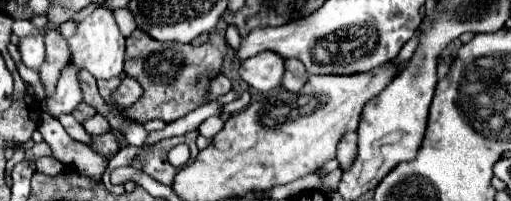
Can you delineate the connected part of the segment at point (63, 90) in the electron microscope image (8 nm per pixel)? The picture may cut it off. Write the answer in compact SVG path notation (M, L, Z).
M73 63L67 65L67 69L63 69L55 95L49 97L47 103L43 103L43 111L49 113L51 117L59 117L63 113L73 113L73 109L83 101L81 97L81 89L79 89L79 81L77 81L77 67Z

